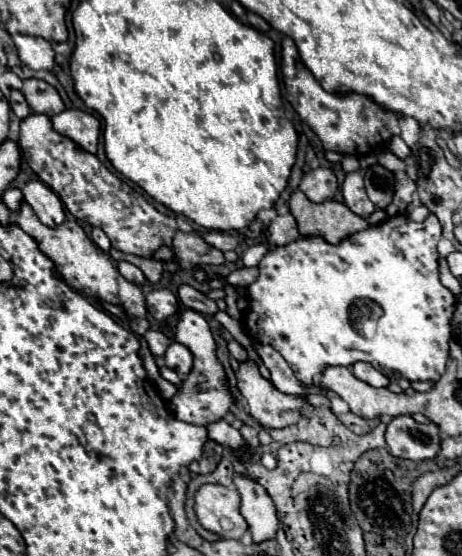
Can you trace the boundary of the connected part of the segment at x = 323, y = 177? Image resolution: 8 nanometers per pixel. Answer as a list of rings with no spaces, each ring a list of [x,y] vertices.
[[[319,167],[315,171],[311,171],[309,175],[305,175],[301,179],[299,189],[313,201],[313,203],[323,203],[327,199],[333,199],[333,195],[337,193],[337,177],[333,175],[331,169]]]

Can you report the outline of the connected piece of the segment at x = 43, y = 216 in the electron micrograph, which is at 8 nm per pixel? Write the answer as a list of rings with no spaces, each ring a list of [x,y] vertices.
[[[29,181],[23,187],[23,199],[33,207],[39,221],[47,227],[57,227],[65,221],[61,199],[41,181]]]

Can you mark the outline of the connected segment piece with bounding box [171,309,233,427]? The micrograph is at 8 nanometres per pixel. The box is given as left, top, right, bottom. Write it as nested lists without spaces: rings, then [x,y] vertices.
[[[185,309],[179,317],[179,323],[177,323],[175,341],[189,347],[195,357],[193,371],[185,377],[183,387],[171,399],[171,405],[175,407],[177,419],[191,423],[191,425],[203,425],[203,427],[213,421],[223,419],[229,413],[229,407],[233,405],[233,397],[231,397],[229,385],[227,385],[225,371],[215,357],[215,341],[213,341],[213,335],[209,331],[209,323],[205,321],[205,317],[193,309]]]

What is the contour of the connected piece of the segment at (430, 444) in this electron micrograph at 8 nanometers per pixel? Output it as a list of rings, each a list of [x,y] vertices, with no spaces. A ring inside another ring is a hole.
[[[409,415],[393,417],[385,431],[389,453],[399,459],[433,459],[439,453],[441,437],[435,423],[417,423]]]

